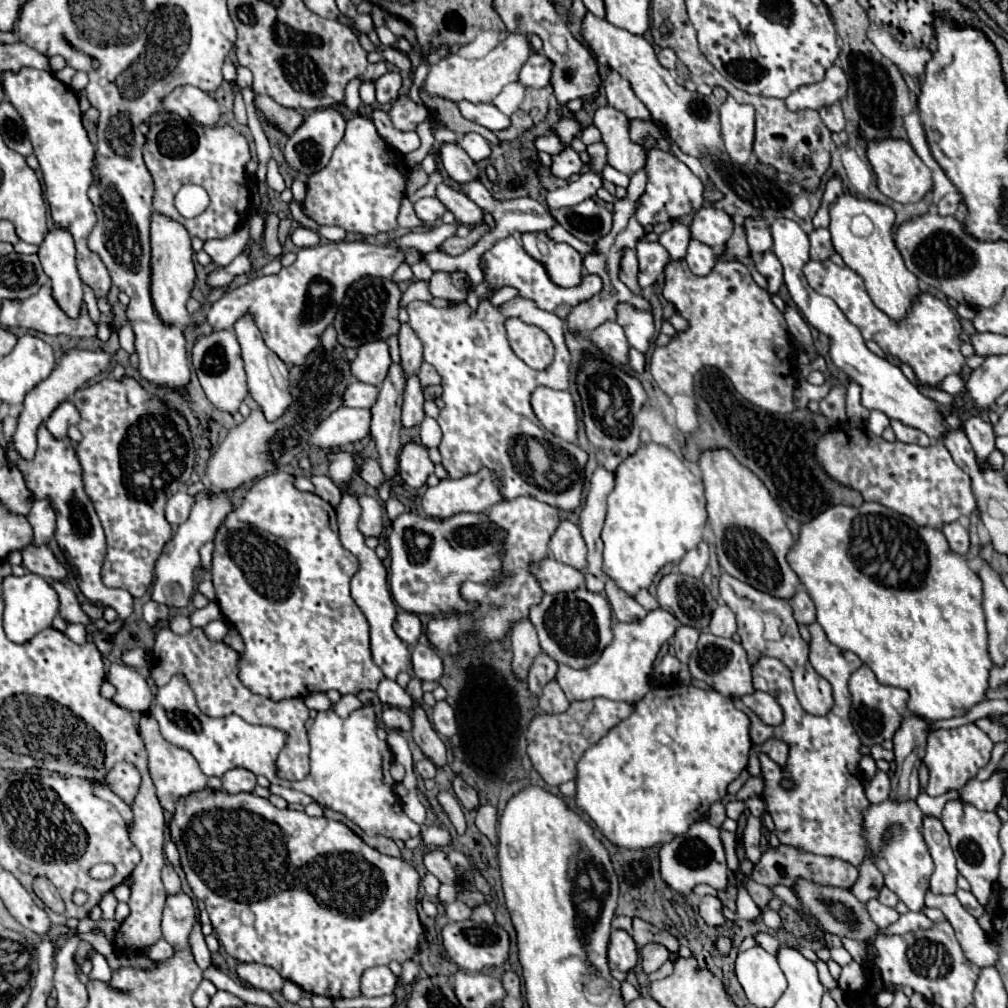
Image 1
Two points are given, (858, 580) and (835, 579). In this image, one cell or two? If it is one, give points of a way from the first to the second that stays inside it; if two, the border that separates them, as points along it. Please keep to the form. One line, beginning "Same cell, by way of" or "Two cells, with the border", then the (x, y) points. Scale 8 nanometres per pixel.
Same cell, by way of (847, 579)

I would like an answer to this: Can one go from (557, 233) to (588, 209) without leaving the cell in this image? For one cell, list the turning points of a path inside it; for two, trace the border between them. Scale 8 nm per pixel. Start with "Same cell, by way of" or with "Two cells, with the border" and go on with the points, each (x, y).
Two cells, with the border (556, 223), (559, 223), (563, 228), (565, 228), (567, 232), (569, 232), (570, 235), (575, 236), (575, 238), (578, 238), (582, 243), (592, 245)

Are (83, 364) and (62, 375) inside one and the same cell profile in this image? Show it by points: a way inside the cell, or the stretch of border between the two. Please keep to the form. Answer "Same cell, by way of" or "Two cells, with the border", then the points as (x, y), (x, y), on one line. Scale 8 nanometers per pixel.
Same cell, by way of (72, 366)

